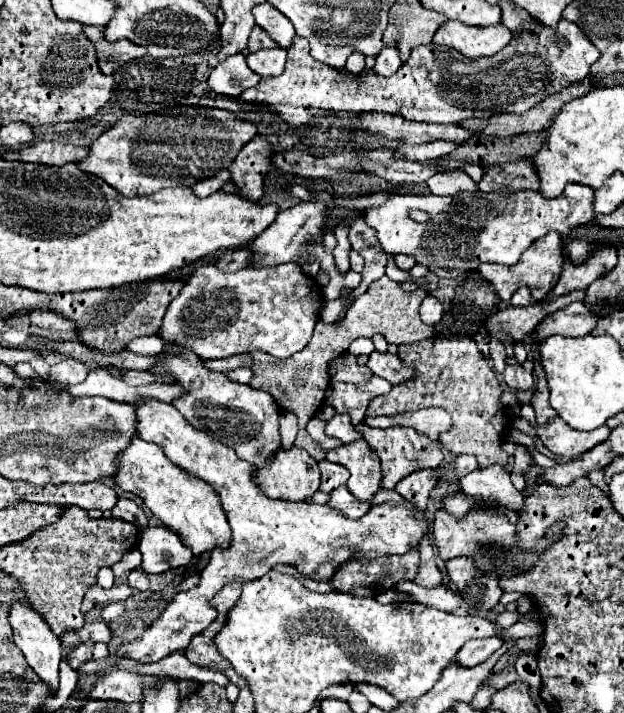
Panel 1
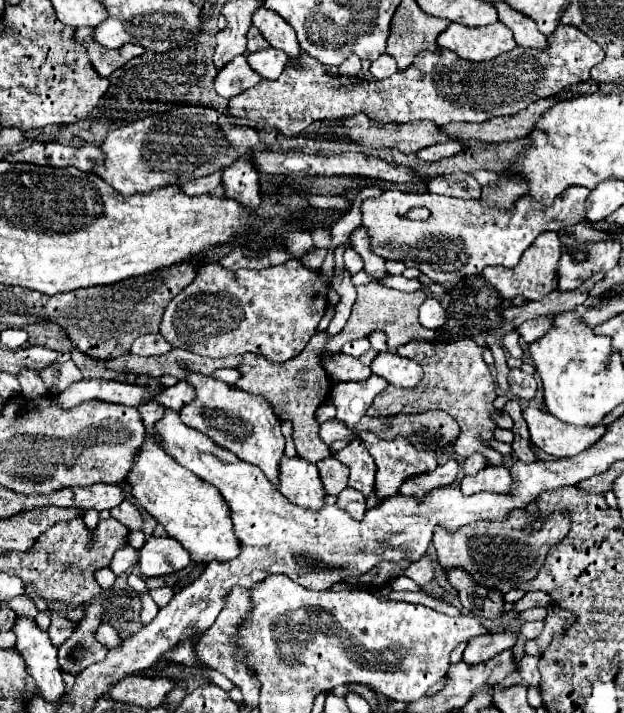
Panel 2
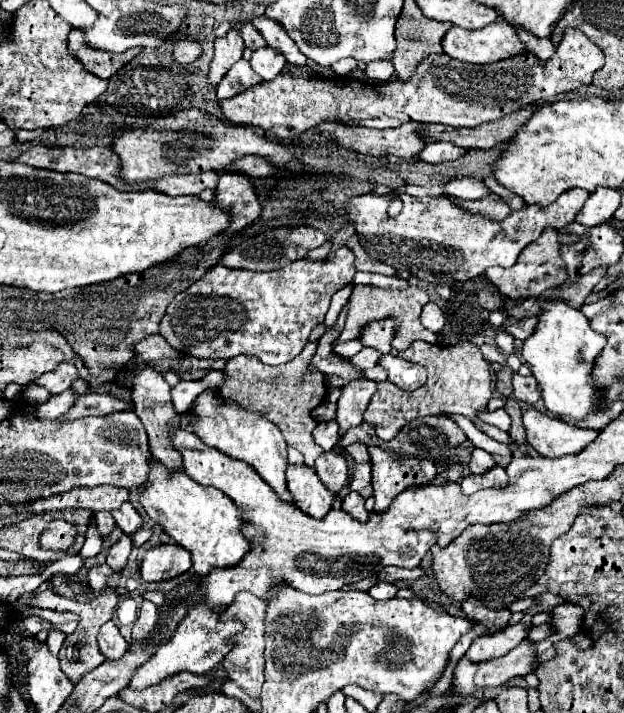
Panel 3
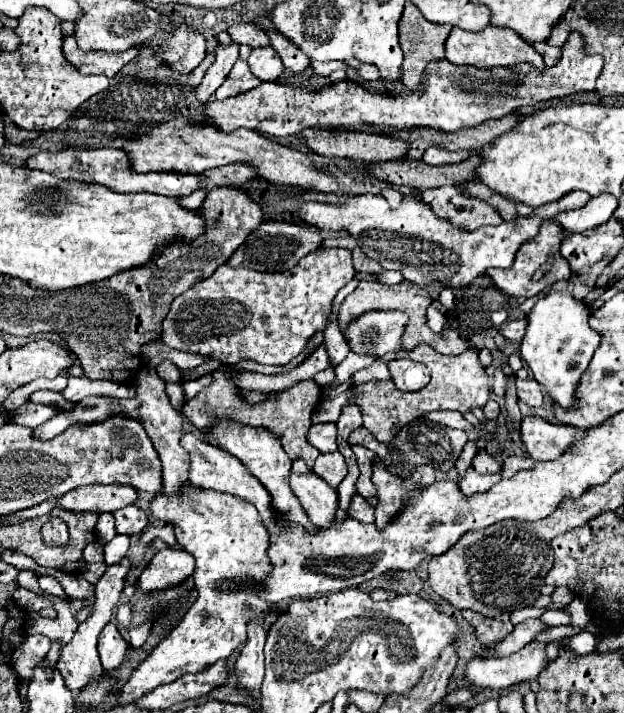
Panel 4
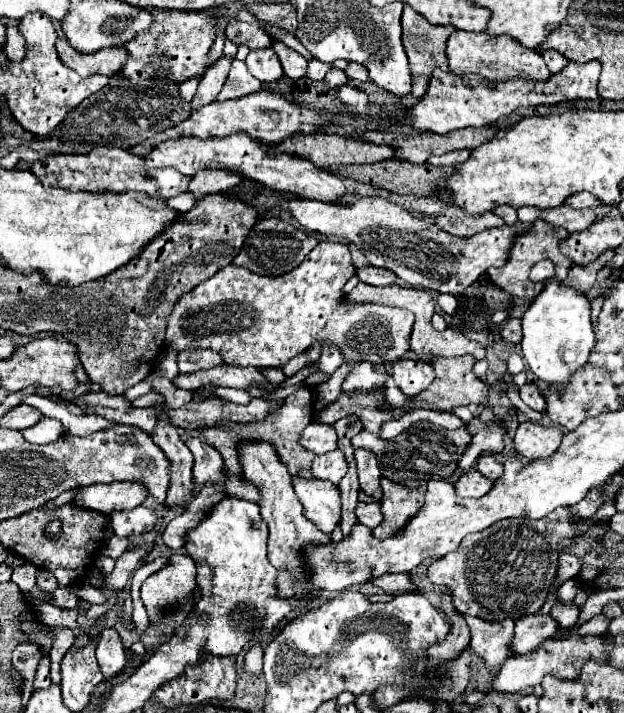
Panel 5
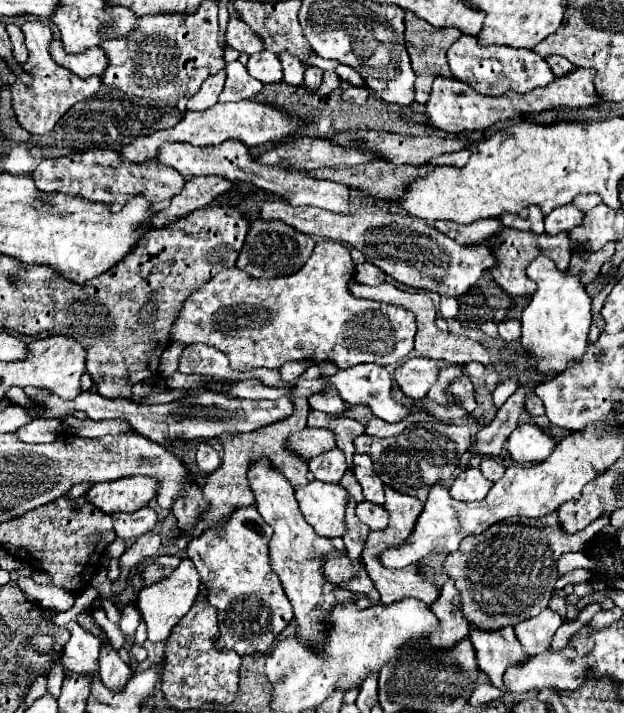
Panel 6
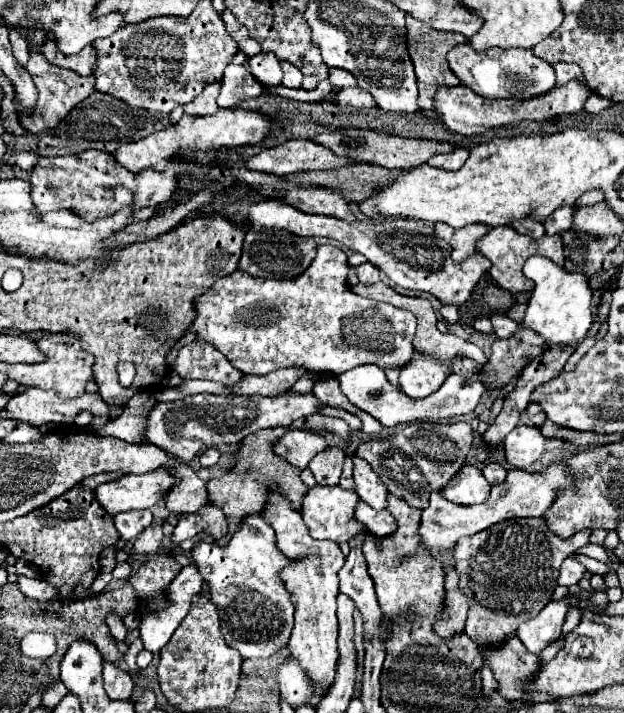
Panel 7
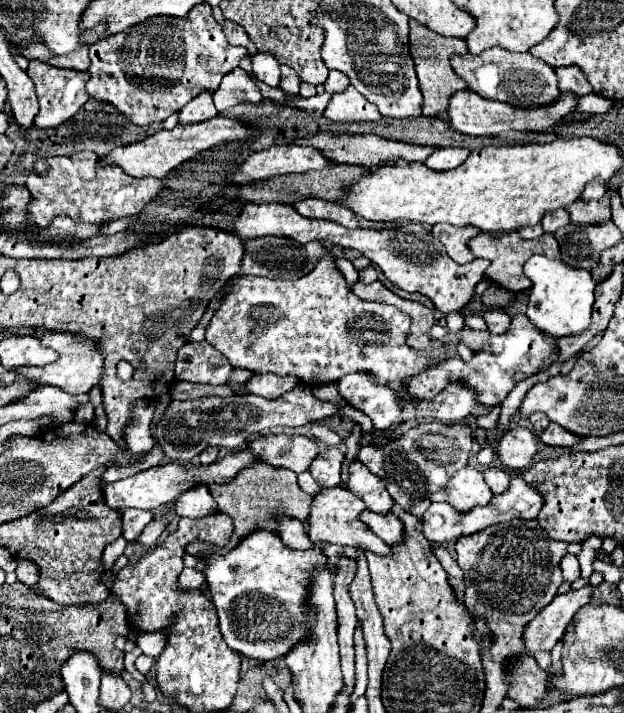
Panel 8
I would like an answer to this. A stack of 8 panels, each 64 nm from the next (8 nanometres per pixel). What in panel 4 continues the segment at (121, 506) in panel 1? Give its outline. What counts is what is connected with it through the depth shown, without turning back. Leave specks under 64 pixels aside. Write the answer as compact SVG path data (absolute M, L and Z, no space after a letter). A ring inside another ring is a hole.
M124 506L120 510L114 512L114 518L116 518L116 532L118 534L140 534L146 524L148 524L148 514L138 510L136 506Z

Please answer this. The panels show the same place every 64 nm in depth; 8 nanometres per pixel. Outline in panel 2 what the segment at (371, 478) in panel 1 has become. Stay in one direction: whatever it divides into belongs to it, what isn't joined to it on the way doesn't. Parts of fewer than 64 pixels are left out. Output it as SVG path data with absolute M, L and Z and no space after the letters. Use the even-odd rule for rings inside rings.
M352 440L346 448L332 452L332 456L350 468L348 486L368 498L376 486L376 462L372 460L372 454L366 450L362 440Z

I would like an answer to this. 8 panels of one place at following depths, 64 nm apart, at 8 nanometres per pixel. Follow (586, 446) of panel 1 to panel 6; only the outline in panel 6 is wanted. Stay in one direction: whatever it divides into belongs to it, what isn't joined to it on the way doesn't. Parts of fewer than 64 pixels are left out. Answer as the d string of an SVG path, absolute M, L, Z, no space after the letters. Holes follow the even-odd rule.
M520 424L508 438L508 452L516 462L540 462L550 456L556 438L536 424Z

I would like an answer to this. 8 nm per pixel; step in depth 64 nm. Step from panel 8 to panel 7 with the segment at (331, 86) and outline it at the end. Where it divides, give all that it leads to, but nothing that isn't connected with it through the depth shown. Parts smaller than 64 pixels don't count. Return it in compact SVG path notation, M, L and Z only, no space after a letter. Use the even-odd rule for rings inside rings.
M332 68L332 70L330 70L330 82L332 82L332 86L334 86L336 90L340 90L340 88L356 86L356 76L344 72L344 68L340 68L340 70L338 70L338 68Z

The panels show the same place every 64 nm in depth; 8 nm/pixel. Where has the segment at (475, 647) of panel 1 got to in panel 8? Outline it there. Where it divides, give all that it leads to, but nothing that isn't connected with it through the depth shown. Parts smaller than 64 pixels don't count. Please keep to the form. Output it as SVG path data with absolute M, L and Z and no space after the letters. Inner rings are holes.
M592 586L580 590L570 590L562 596L556 596L548 608L542 608L540 614L524 628L524 644L530 654L538 650L552 650L562 638L564 628L570 624L574 614L590 602Z

